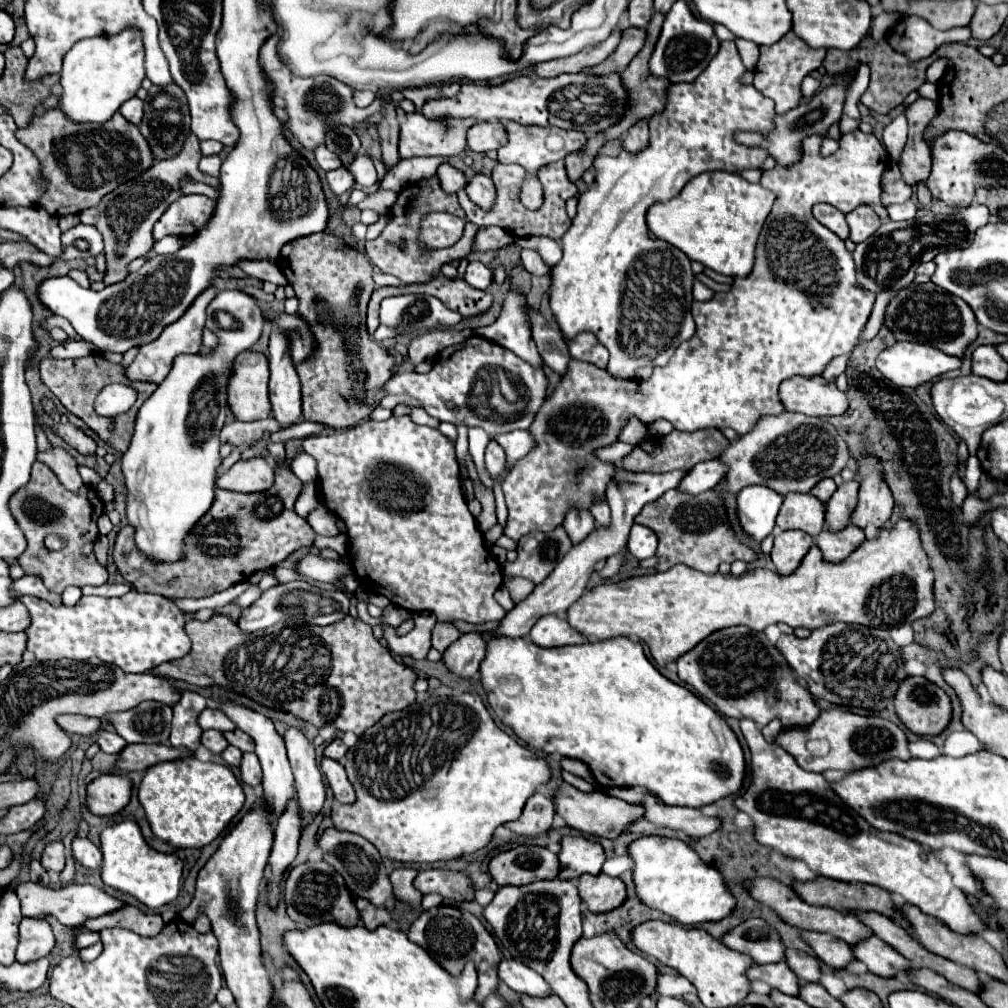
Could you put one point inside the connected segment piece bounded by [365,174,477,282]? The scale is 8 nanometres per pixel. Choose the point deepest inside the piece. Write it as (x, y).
(395, 252)

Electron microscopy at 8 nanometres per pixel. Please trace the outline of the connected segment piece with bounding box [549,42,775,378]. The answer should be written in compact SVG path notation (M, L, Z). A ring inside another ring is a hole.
M721 42L717 56L695 82L671 84L665 112L655 114L649 120L651 140L641 154L629 154L621 150L615 158L595 158L595 184L579 196L577 216L573 218L567 234L561 238L563 258L551 268L551 310L567 338L575 338L583 330L593 330L593 334L611 354L607 370L615 378L635 378L635 370L641 366L665 366L675 354L677 346L689 340L695 332L695 322L691 316L691 284L695 276L691 272L691 262L681 250L657 238L649 238L645 214L653 204L675 198L691 178L703 172L741 172L747 168L759 168L763 164L767 158L763 150L747 148L733 140L735 130L767 132L775 118L773 102L753 86L739 82L743 72L745 68L735 42Z

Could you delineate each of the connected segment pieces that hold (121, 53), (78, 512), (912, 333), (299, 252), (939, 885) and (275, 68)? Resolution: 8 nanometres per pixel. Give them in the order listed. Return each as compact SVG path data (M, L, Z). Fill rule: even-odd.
M133 28L115 36L97 36L79 40L63 60L59 106L71 122L107 122L123 102L135 96L143 78L143 44L141 34Z
M35 462L31 470L31 480L13 494L9 500L9 510L23 530L27 538L27 552L19 558L19 566L25 570L25 574L37 574L43 584L61 594L67 586L101 586L107 582L107 570L95 560L93 544L99 536L97 532L97 516L103 510L101 500L97 498L97 492L89 486L81 486L79 492L67 490L55 472L45 466L43 462ZM47 534L55 534L65 540L65 546L57 552L51 552L45 548L43 538Z
M933 282L911 284L899 290L887 304L885 326L899 342L925 342L951 356L963 356L967 346L977 340L977 320L971 308Z
M319 232L283 246L277 266L295 288L297 300L305 304L297 314L309 322L317 342L317 354L295 364L303 386L303 418L335 430L367 420L385 398L383 386L395 366L395 356L369 336L365 324L367 302L375 290L371 262L341 236Z
M741 720L741 730L751 750L753 780L749 790L735 800L735 806L755 820L755 838L759 844L803 860L827 878L873 884L899 894L907 904L939 918L959 934L987 930L987 924L967 902L965 892L953 884L945 862L933 852L927 856L921 844L901 834L873 830L873 826L837 798L821 774L803 770L781 746L767 742L751 720Z
M275 34L273 38L269 38L269 42L263 44L263 48L259 52L259 60L261 60L261 66L267 74L267 78L275 86L275 94L287 102L287 114L289 114L291 122L285 126L293 136L297 136L301 146L315 150L319 144L325 142L325 132L329 130L331 122L353 126L355 122L359 122L371 114L369 108L357 108L353 102L351 88L347 84L335 80L333 76L325 76L325 74L323 76L311 76L311 78L295 76L281 62L281 58L277 54L277 44L279 44L279 36Z

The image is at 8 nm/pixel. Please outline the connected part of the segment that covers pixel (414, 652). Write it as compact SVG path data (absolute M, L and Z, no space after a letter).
M423 612L423 614L413 614L413 620L415 620L415 628L405 636L397 636L395 630L387 624L381 626L391 654L423 660L431 648L431 628L435 626L437 618L433 614Z

